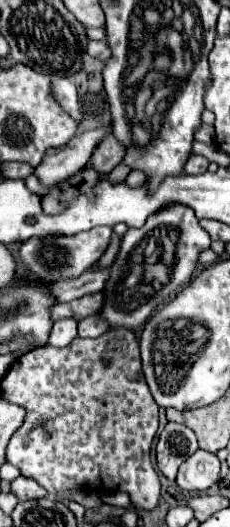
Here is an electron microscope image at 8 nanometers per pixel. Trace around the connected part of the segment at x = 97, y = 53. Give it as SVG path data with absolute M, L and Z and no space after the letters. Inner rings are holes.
M89 41L87 53L89 53L91 57L101 59L101 61L107 61L107 59L111 57L111 49L107 47L107 41Z

